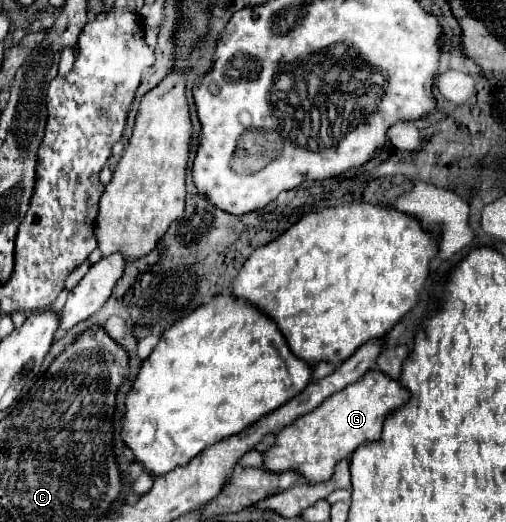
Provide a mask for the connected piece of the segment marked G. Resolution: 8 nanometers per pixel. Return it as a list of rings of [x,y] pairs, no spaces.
[[[367,371],[363,379],[337,391],[315,411],[299,417],[291,427],[283,427],[283,431],[275,435],[273,447],[263,453],[263,467],[275,473],[295,471],[309,483],[327,481],[341,459],[347,459],[361,443],[377,441],[381,437],[385,415],[407,403],[407,399],[409,393],[399,381],[383,375],[381,371]]]

